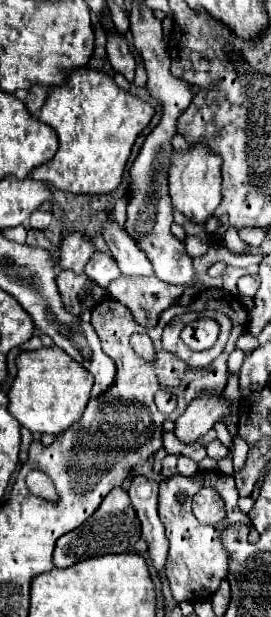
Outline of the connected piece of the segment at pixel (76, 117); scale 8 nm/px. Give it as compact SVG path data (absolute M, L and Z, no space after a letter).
M87 66L75 68L67 84L47 94L39 112L39 120L57 132L59 150L53 160L35 168L31 178L73 194L113 192L123 178L137 136L147 128L153 114L155 110L149 102L121 90L109 74Z

